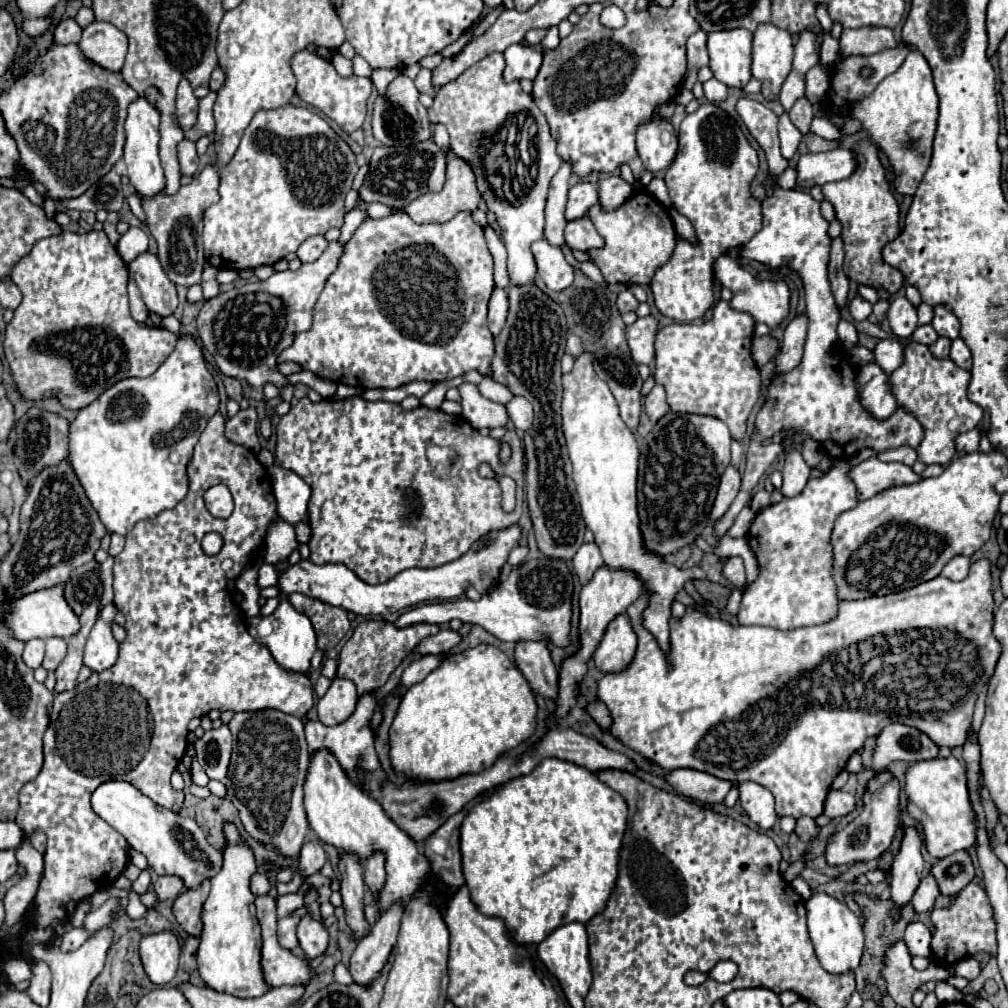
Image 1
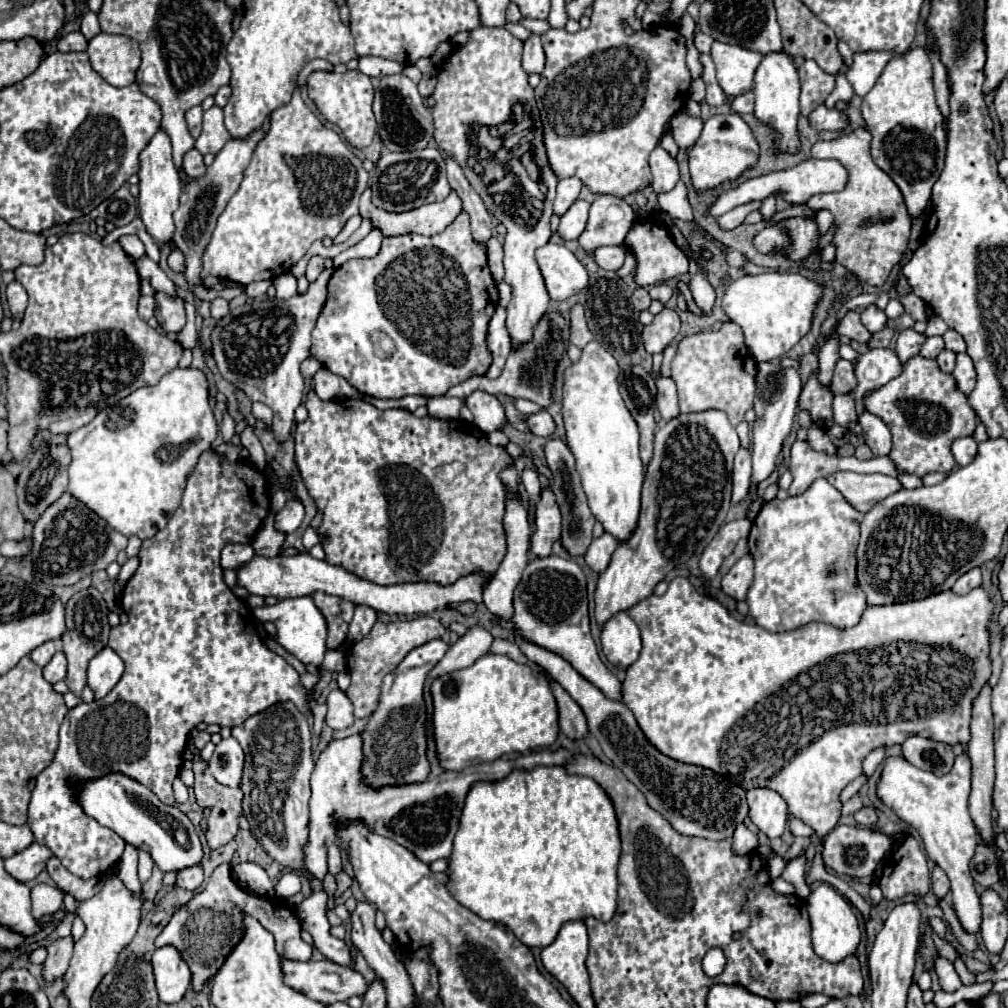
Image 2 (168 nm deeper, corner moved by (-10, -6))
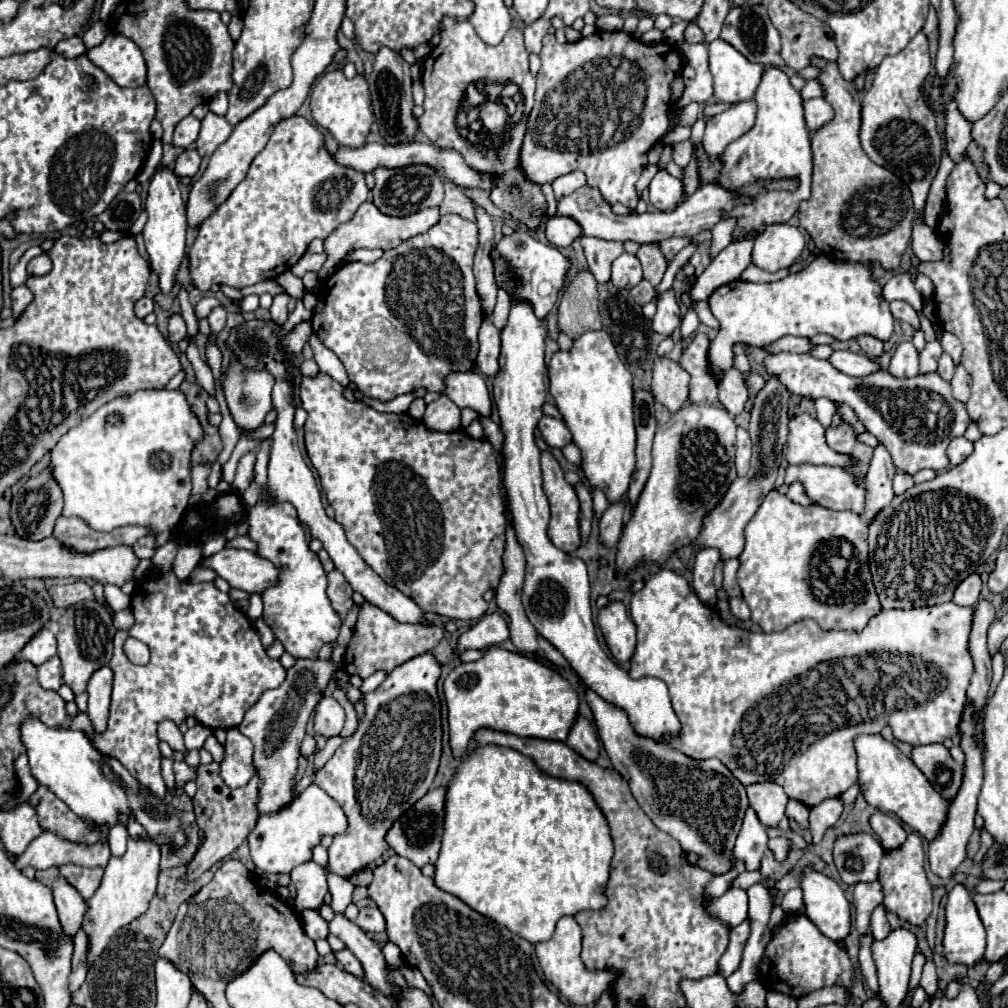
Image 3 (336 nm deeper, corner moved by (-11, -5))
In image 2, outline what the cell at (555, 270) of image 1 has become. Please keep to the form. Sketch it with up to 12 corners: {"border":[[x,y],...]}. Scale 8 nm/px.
{"border":[[546,243],[536,259],[554,301],[588,285],[564,245]]}

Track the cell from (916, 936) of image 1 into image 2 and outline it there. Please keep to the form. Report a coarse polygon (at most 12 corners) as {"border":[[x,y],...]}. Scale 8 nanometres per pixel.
{"border":[[942,955],[934,957],[934,971],[944,991],[962,987],[952,963]]}

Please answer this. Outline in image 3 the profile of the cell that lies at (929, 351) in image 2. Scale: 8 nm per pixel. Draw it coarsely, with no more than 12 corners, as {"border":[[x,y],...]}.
{"border":[[929,342],[919,356],[919,374],[937,370],[941,344]]}

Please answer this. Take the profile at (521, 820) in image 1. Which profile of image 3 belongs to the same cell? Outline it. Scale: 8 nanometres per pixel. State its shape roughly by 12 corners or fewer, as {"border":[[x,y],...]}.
{"border":[[507,746],[455,768],[435,884],[531,944],[607,904],[579,782]]}

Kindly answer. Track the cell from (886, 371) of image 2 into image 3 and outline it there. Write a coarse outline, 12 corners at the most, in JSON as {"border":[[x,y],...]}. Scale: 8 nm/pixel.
{"border":[[835,350],[833,368],[847,376],[867,376],[879,364],[863,354]]}

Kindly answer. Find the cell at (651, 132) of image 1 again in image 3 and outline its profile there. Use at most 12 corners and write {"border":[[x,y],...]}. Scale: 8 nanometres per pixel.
{"border":[[665,170],[651,186],[655,210],[673,210],[683,202],[683,184]]}

